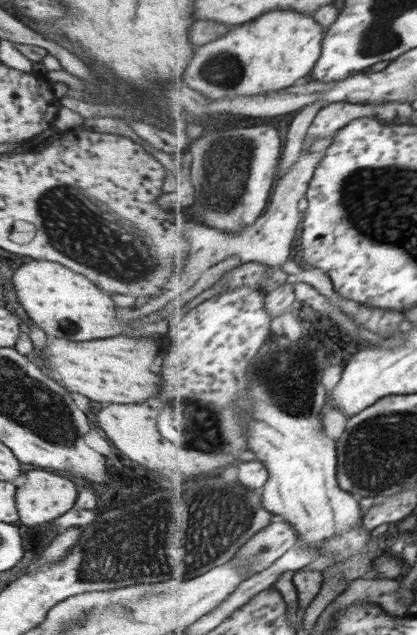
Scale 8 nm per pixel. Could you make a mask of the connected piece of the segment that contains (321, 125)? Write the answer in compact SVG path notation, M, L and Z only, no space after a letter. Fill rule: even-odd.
M334 102L334 104L326 105L322 110L322 114L318 114L318 118L311 126L310 134L312 142L317 138L327 137L336 134L338 130L342 130L344 126L348 126L352 120L356 118L364 118L364 116L378 116L378 118L386 118L386 120L394 120L398 116L398 104L384 104L370 106L359 104L348 104L348 102Z

